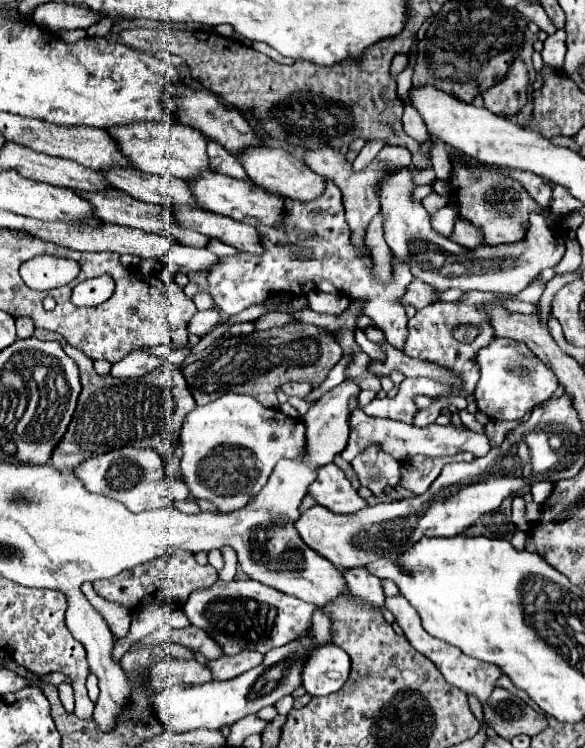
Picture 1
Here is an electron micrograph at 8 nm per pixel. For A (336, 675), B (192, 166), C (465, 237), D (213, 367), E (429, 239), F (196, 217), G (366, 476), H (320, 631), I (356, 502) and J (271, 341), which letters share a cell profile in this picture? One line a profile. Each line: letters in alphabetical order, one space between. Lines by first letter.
A
B
C
D J
E
F
G
H
I

